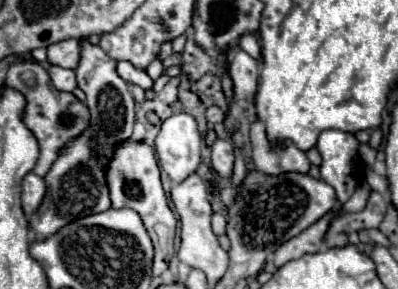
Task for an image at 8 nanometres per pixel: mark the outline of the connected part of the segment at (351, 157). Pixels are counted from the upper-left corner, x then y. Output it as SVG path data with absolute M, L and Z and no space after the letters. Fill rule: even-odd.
M324 130L316 144L322 156L322 180L336 190L340 202L346 202L364 178L358 146L356 136L342 130Z

